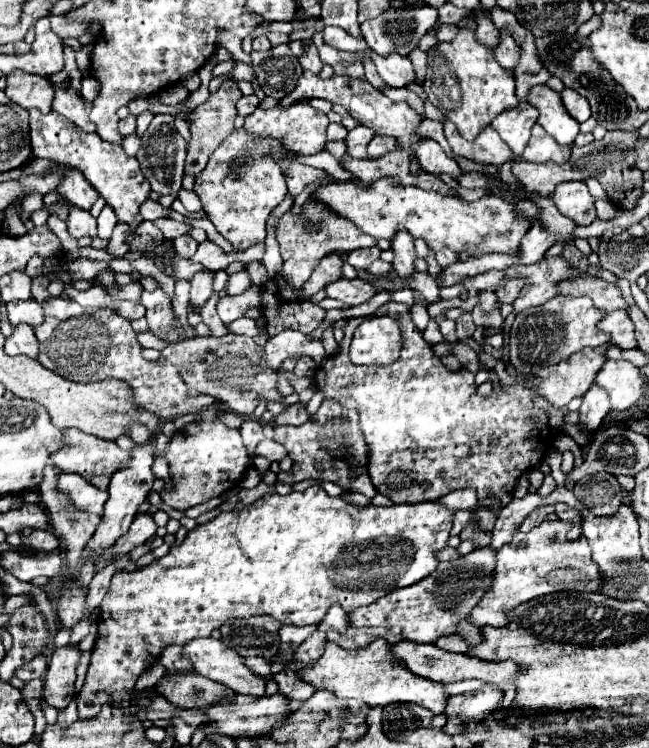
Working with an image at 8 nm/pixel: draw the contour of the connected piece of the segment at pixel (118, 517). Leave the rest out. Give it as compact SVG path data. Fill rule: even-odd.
M136 445L132 449L132 459L130 459L130 465L116 471L112 477L110 477L110 487L108 487L108 501L104 505L104 517L102 517L102 523L98 527L98 533L90 539L88 543L88 551L92 549L94 555L98 557L98 553L102 553L102 549L106 549L106 545L112 545L122 533L126 533L126 529L130 527L138 507L146 501L148 493L152 491L152 483L154 483L154 473L152 473L152 463L154 463L154 453L148 445Z

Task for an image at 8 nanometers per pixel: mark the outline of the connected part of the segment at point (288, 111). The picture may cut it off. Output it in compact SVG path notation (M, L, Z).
M302 101L302 103L296 103L296 105L286 107L286 109L278 109L278 107L256 109L252 115L246 117L244 127L246 127L246 131L256 133L260 137L280 139L286 145L286 149L290 149L290 151L296 151L302 155L312 155L312 153L318 153L326 143L328 117L326 117L326 113L316 111L308 101Z

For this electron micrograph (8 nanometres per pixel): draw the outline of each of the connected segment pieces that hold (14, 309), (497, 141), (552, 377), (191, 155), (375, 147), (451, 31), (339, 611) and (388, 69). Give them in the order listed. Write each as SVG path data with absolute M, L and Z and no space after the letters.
M36 299L10 301L6 307L8 307L8 319L12 325L28 323L28 325L36 327L42 323L42 307L38 305Z
M444 119L444 135L456 155L462 155L476 163L502 165L504 161L512 159L510 147L500 139L500 135L492 127L484 127L474 141L466 141L456 131L456 125L450 123L448 119Z
M390 301L382 305L374 315L394 315L394 313L396 313L396 319L402 319L402 325L404 325L402 355L398 363L392 363L388 367L354 365L348 357L348 347L350 347L354 329L364 321L364 317L352 317L344 325L344 339L340 343L340 353L324 359L314 371L316 391L320 391L324 397L332 397L346 409L358 411L360 427L370 447L368 475L374 487L378 489L378 493L386 495L392 503L432 501L432 499L440 499L448 495L450 491L474 487L478 491L480 507L490 507L494 511L500 511L514 499L516 479L526 469L534 469L540 463L542 455L544 457L548 455L548 431L542 431L542 425L544 427L548 425L548 413L546 411L542 413L540 409L536 409L532 405L532 397L542 395L548 399L550 405L566 407L574 397L584 395L594 381L594 373L598 373L598 369L608 359L604 353L608 347L612 347L612 343L596 347L596 349L582 349L570 355L570 359L554 365L554 369L538 371L534 379L538 389L528 389L528 385L516 385L516 387L506 387L504 393L478 397L474 375L466 369L452 371L434 355L432 345L424 341L422 333L412 323L408 315L408 305L396 303L396 311L394 311L394 303Z
M224 81L220 85L220 89L216 93L212 93L208 97L206 103L198 105L190 115L188 115L188 123L190 123L190 143L188 143L188 149L186 149L186 167L184 167L184 173L186 175L192 175L196 177L204 167L206 167L206 161L210 157L210 153L222 143L222 137L226 137L226 133L230 133L230 129L234 129L234 119L238 115L236 111L236 101L242 97L240 89L236 87L236 81Z
M376 135L370 145L368 145L368 157L382 157L382 153L390 153L398 147L394 137L384 137L384 135Z
M438 23L436 27L428 29L428 35L434 35L438 41L452 41L452 37L458 33L459 28L456 25L444 25Z
M332 605L326 613L326 617L322 619L322 623L318 623L320 631L338 631L338 633L346 633L348 629L348 621L346 621L346 611L340 605Z
M368 49L368 51L364 51L364 53L354 53L354 55L356 55L356 59L358 59L360 63L364 63L366 59L370 59L370 61L376 65L380 77L382 77L390 87L404 87L406 83L412 83L412 81L414 81L412 63L410 63L406 57L402 57L400 53L390 53L388 57L384 57L384 55L374 53L372 49Z

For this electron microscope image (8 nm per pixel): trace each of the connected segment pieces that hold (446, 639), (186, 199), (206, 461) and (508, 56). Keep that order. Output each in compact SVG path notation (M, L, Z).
M459 635L442 636L435 645L440 649L455 653L466 653L472 647Z
M181 187L178 192L178 199L182 202L187 211L196 211L202 208L200 198L192 190L188 191Z
M218 419L194 421L184 429L176 431L166 447L166 459L170 465L170 479L174 487L164 489L160 497L166 505L178 511L186 511L212 497L224 495L232 487L238 487L250 463L238 429L230 429Z
M500 33L500 37L502 37L502 43L498 45L498 49L492 49L492 51L496 55L496 61L504 69L512 71L520 61L520 47L514 43L514 39L508 33Z

